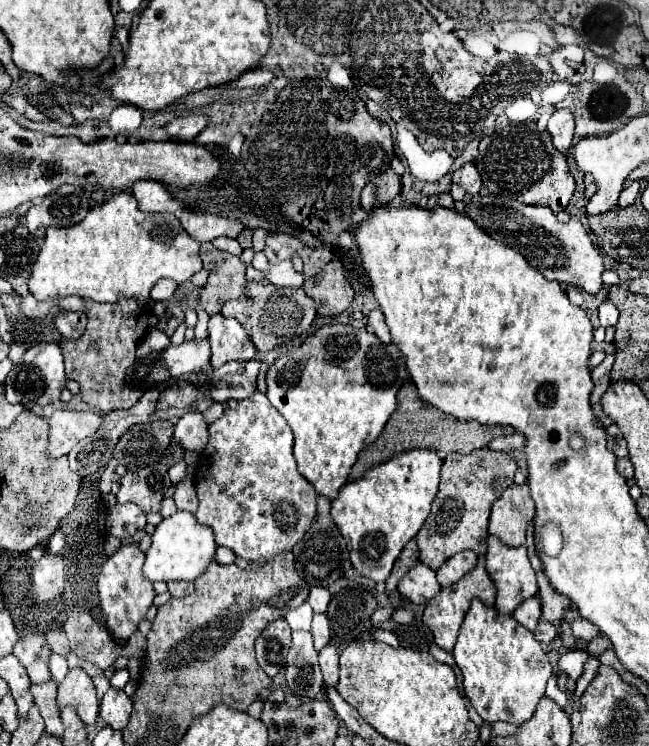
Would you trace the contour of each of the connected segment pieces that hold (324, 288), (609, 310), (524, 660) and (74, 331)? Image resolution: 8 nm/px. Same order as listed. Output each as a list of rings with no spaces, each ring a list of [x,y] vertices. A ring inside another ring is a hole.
[[[333,259],[319,275],[305,279],[303,291],[315,299],[317,313],[325,317],[335,317],[343,313],[353,301],[353,289],[345,277],[343,265]]]
[[[605,301],[605,303],[599,305],[599,321],[601,321],[601,327],[617,325],[617,319],[619,319],[619,311],[617,311],[617,307],[611,301]]]
[[[473,599],[459,629],[453,649],[455,663],[463,673],[465,695],[483,721],[507,721],[521,725],[535,713],[535,705],[545,695],[547,679],[553,675],[547,653],[535,639],[535,633],[515,621],[513,615],[501,615],[495,607]]]
[[[61,311],[59,315],[55,315],[53,325],[55,329],[65,337],[65,339],[77,339],[83,331],[85,331],[85,313],[79,311]]]

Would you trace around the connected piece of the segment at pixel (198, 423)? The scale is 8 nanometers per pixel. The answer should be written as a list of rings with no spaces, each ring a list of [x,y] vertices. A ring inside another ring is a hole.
[[[191,409],[187,411],[175,425],[175,433],[173,433],[175,441],[181,443],[187,451],[195,451],[201,453],[209,441],[209,433],[207,433],[207,423],[203,421],[201,413]]]

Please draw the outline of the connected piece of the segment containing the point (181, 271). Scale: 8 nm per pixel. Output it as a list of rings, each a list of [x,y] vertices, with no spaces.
[[[117,193],[109,201],[93,207],[81,223],[63,229],[55,227],[47,229],[45,243],[41,247],[41,253],[37,255],[37,261],[29,277],[29,291],[39,301],[53,299],[53,295],[57,297],[77,295],[77,297],[89,297],[97,303],[117,303],[119,297],[125,295],[125,297],[137,297],[143,303],[151,303],[149,291],[161,277],[169,277],[177,285],[181,285],[189,281],[191,275],[203,269],[203,261],[199,257],[199,245],[201,245],[199,241],[195,241],[189,233],[185,233],[177,217],[169,213],[143,213],[137,207],[137,201],[131,193]]]

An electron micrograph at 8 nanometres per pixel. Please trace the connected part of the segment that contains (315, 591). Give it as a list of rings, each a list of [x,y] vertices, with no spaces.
[[[311,587],[307,601],[311,603],[313,611],[325,613],[327,607],[329,607],[329,601],[331,601],[331,593],[329,593],[325,587]]]

